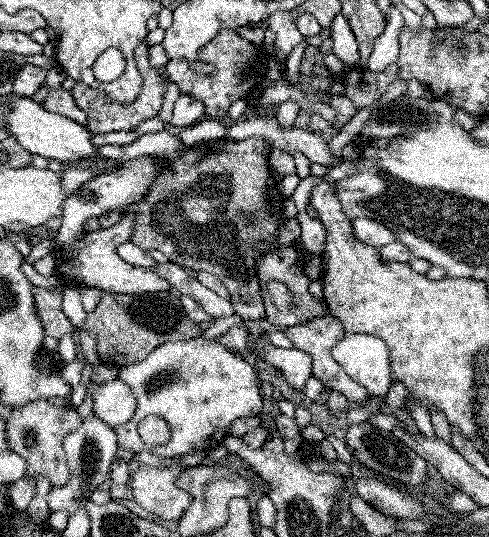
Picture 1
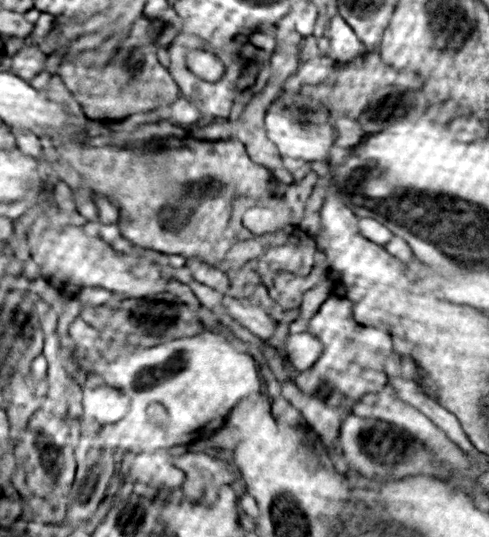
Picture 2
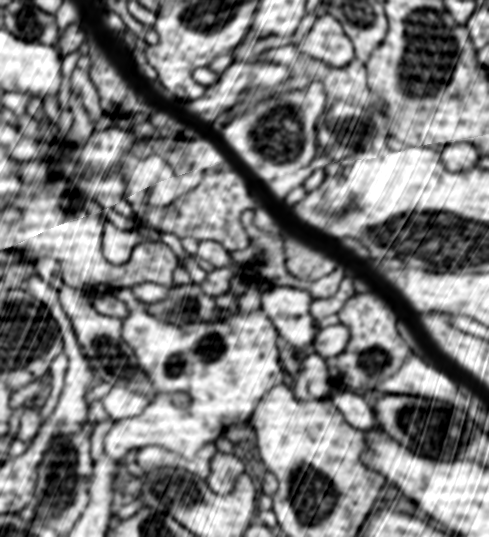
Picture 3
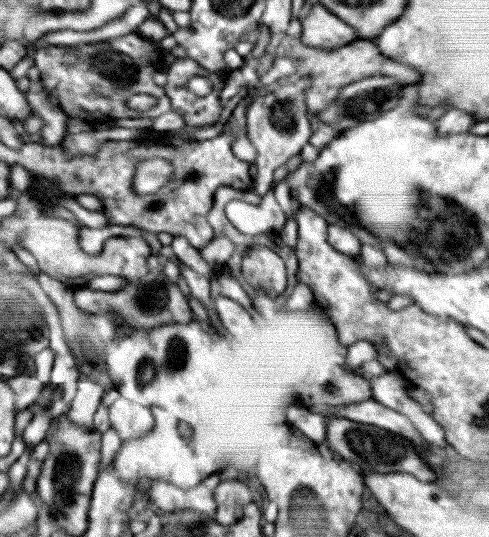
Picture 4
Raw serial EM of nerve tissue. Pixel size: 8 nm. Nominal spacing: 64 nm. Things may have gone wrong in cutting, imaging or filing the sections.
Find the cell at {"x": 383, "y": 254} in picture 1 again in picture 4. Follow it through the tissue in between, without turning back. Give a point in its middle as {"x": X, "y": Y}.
{"x": 370, "y": 256}

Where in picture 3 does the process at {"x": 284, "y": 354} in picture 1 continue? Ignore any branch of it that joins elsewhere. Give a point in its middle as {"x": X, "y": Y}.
{"x": 331, "y": 340}

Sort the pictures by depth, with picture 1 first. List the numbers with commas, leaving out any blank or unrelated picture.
1, 2, 4, 3

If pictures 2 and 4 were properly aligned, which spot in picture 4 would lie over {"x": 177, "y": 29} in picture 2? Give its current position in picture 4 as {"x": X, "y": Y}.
{"x": 174, "y": 56}

